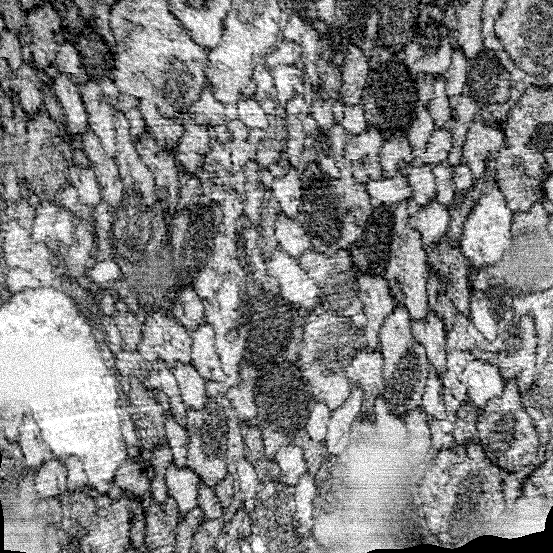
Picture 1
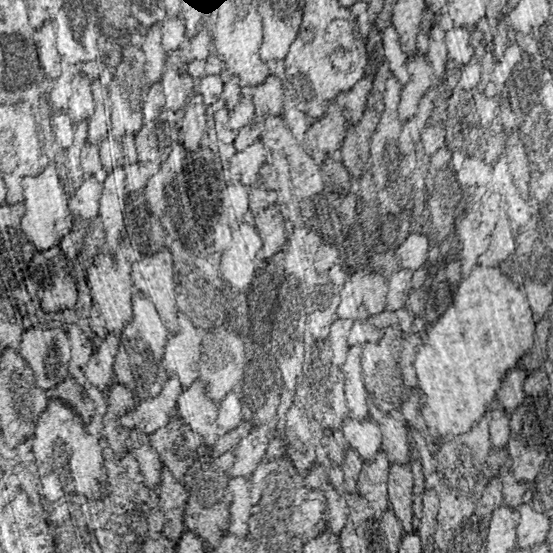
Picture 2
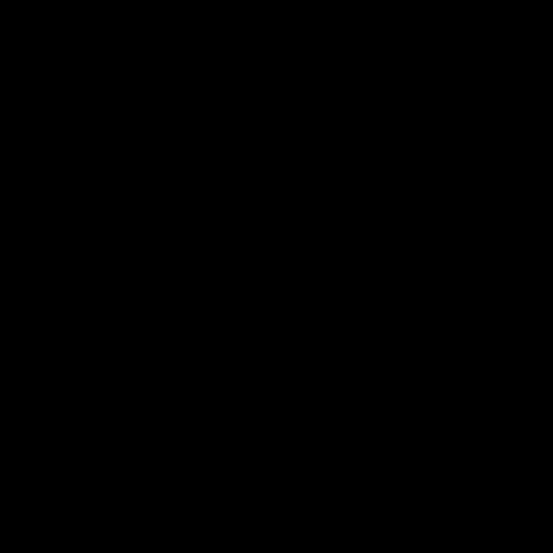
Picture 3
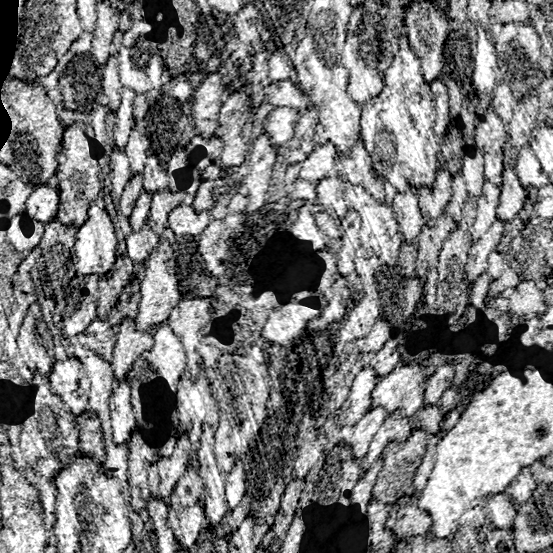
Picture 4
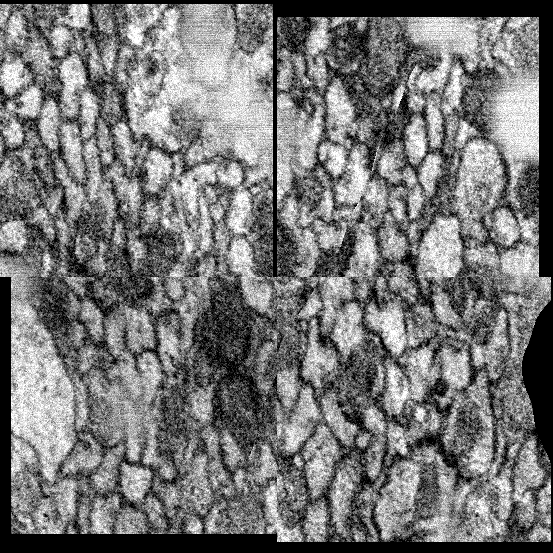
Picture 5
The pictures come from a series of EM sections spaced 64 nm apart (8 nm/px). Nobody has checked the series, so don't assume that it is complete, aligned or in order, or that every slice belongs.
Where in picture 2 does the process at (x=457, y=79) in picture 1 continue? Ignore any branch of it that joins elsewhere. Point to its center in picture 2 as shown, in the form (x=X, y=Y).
(x=48, y=58)

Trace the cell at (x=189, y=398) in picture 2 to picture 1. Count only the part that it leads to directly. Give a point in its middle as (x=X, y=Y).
(x=339, y=433)

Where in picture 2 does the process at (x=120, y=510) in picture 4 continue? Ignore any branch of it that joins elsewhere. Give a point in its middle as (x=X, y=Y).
(x=69, y=460)

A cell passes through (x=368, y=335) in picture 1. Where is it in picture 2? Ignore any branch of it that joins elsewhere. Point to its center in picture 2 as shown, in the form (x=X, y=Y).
(x=154, y=279)

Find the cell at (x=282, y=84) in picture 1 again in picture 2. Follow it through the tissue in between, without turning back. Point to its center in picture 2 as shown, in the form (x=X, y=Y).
(x=210, y=87)

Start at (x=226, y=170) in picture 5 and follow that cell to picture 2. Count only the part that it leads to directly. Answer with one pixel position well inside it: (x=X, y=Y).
(x=248, y=133)

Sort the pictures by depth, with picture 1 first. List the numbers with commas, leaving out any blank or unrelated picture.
1, 4, 5, 2

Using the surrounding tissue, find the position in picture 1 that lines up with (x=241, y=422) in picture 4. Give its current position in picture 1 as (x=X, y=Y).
(x=325, y=363)

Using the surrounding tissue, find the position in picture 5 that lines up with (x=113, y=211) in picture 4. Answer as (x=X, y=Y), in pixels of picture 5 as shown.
(x=429, y=224)

